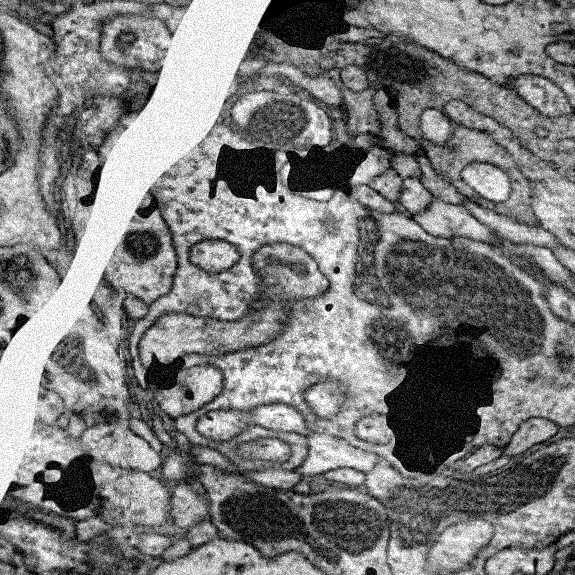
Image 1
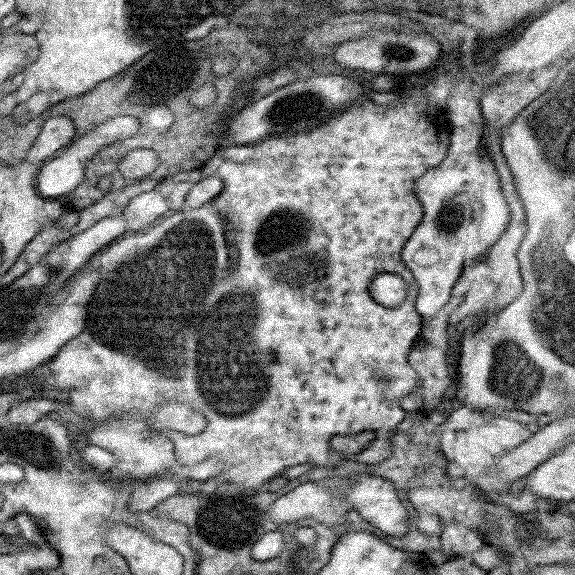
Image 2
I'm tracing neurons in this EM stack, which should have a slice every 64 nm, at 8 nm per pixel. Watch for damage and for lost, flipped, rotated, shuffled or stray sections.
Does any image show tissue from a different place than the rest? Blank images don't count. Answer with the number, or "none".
none

